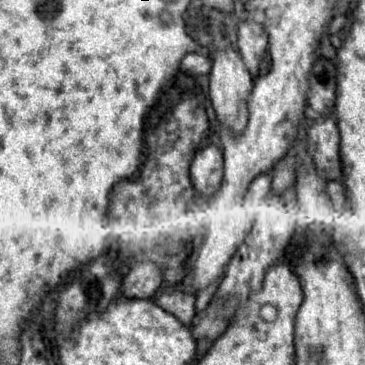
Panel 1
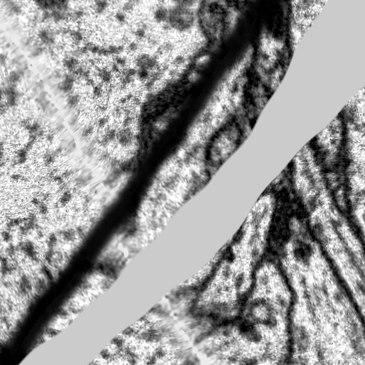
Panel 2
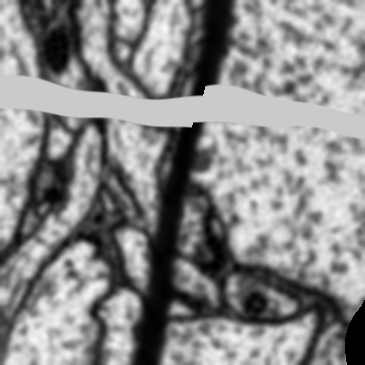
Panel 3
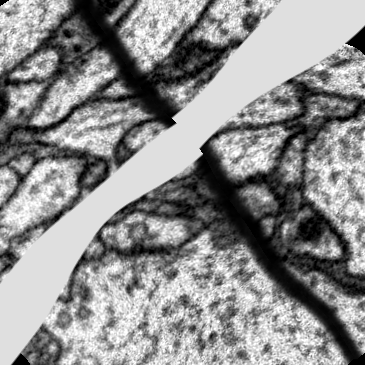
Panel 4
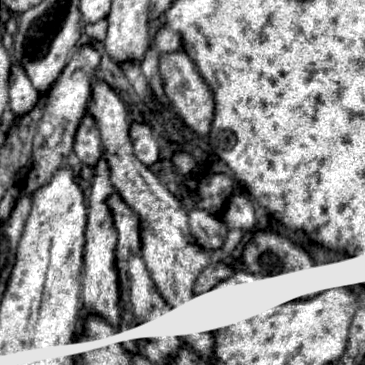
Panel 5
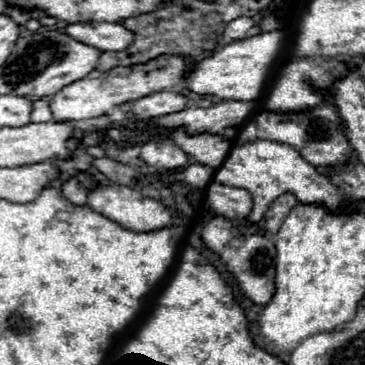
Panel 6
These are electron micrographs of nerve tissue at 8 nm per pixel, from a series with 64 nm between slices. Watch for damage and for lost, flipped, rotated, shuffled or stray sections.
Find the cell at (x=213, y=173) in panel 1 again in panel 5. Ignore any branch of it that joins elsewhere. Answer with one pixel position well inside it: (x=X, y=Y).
(x=144, y=144)

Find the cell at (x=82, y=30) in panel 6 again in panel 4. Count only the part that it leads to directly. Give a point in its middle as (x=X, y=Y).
(x=42, y=65)

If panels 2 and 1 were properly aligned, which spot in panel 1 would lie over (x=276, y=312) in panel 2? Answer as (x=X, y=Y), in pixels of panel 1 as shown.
(x=284, y=313)

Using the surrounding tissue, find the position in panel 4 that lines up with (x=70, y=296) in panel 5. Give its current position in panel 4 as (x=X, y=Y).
(x=184, y=29)

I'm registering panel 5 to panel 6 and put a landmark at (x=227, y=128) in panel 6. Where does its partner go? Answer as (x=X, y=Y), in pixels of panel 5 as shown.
(x=117, y=196)

